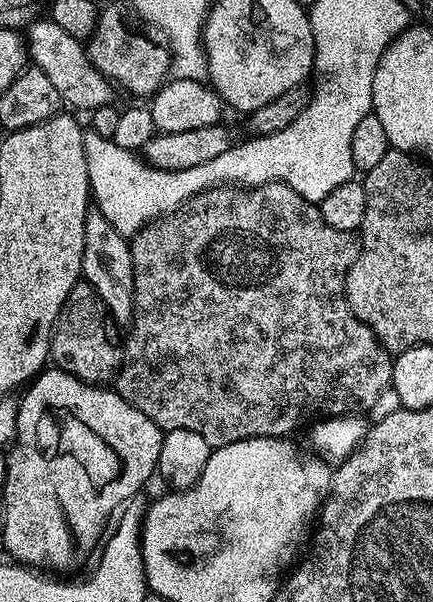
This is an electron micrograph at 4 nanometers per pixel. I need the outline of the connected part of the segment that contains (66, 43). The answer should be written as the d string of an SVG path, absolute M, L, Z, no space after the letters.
M51 17L34 18L27 28L27 55L32 66L37 67L59 89L62 104L78 107L82 113L88 113L94 107L102 107L113 103L114 84L105 78L99 69L89 59L88 50L83 46L82 40L71 37L71 33L65 32Z

